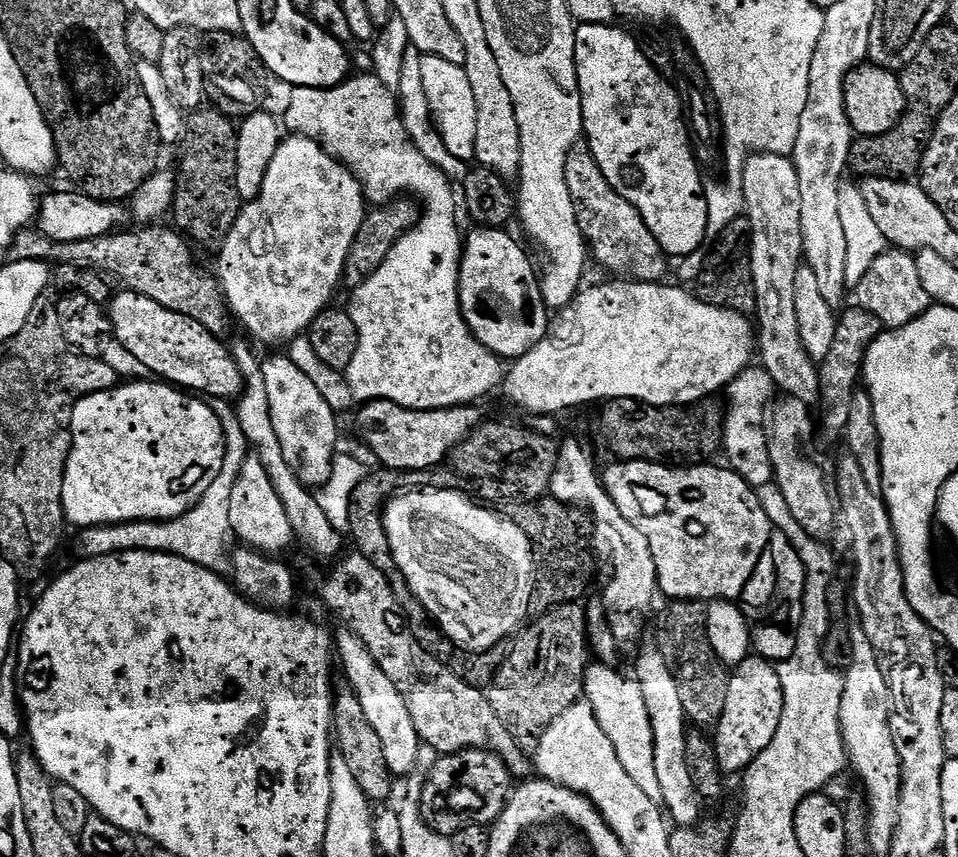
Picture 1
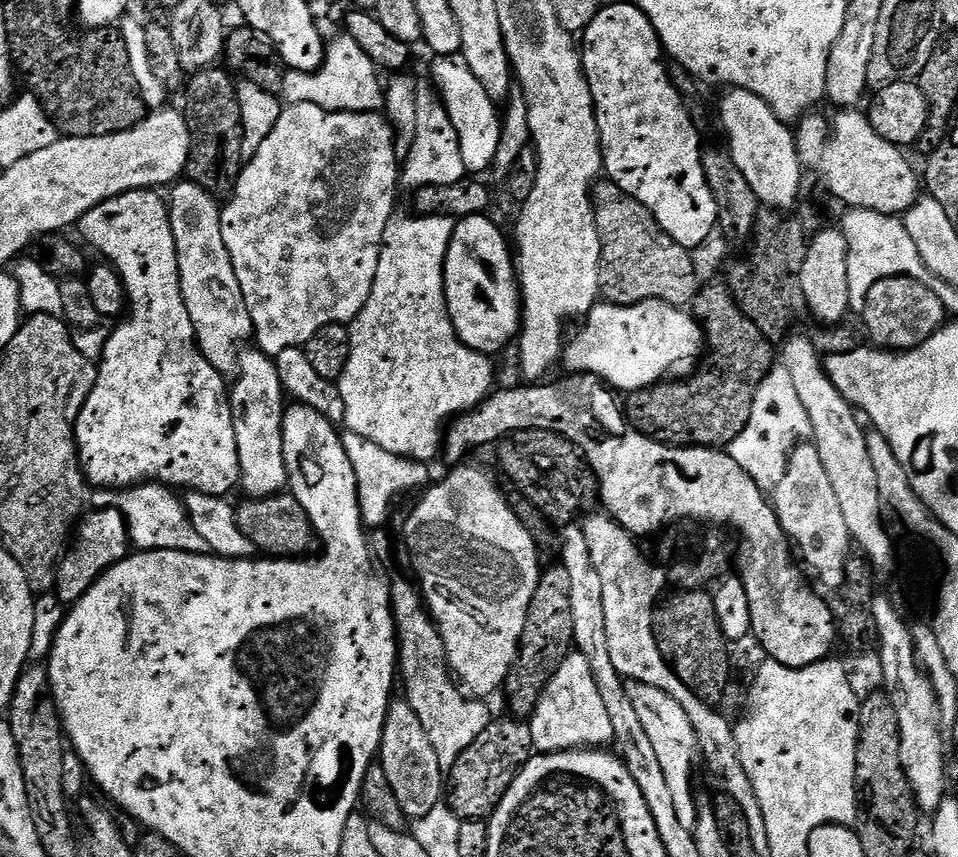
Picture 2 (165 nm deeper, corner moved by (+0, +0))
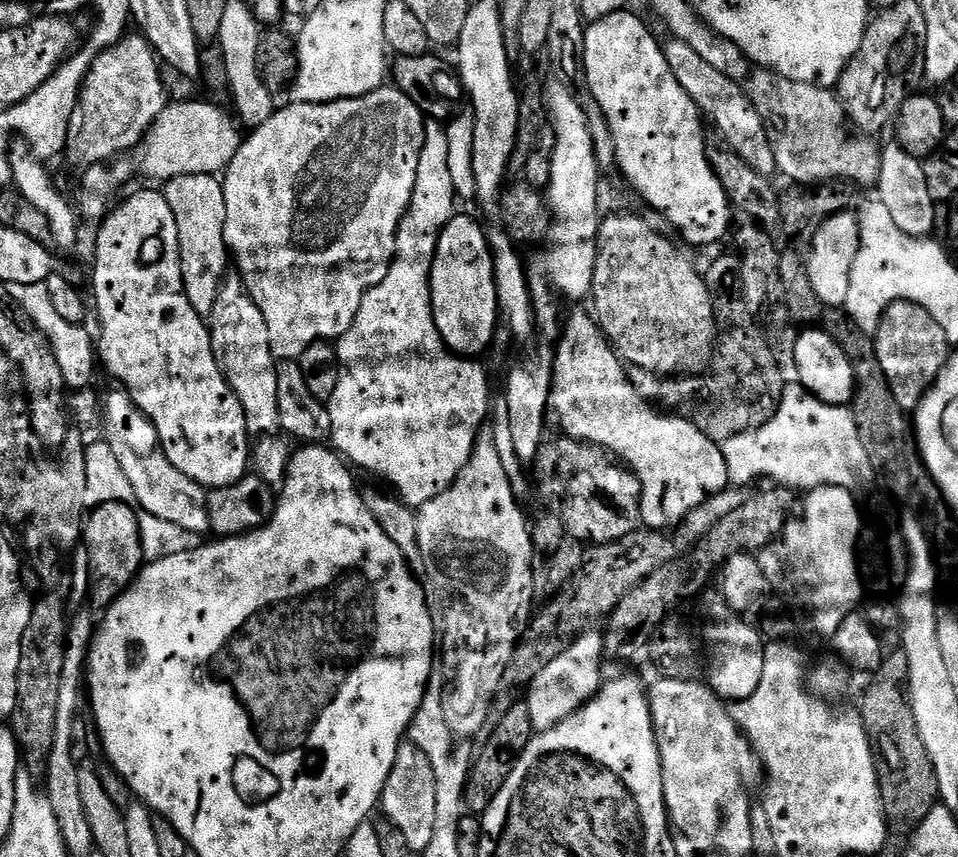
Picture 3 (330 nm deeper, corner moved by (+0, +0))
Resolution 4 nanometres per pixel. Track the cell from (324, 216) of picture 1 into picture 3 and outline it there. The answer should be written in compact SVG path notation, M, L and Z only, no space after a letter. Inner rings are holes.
M381 86L370 94L350 98L349 100L335 100L329 104L294 104L288 108L277 107L266 123L247 133L240 149L222 176L224 197L226 198L226 230L224 237L228 243L231 259L236 262L238 275L244 288L254 298L258 310L262 310L262 318L266 318L266 334L270 334L270 350L277 361L299 361L301 354L315 340L335 341L354 322L358 314L358 306L362 306L362 298L390 270L393 258L396 257L396 235L400 229L402 218L410 206L410 198L414 194L414 184L418 171L420 149L418 142L426 135L426 117L411 98L402 94L402 90L395 86Z

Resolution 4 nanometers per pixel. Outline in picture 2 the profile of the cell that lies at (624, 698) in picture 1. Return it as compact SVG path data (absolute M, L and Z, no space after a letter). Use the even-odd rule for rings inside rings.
M629 680L626 687L630 702L634 702L638 719L642 721L642 727L646 729L646 734L658 754L658 762L662 762L662 770L666 770L666 778L681 793L690 791L692 763L698 760L698 741L690 718L686 718L686 710L682 710L682 706L678 706L678 702L670 698L670 694L658 690L658 686L646 686L646 682Z

